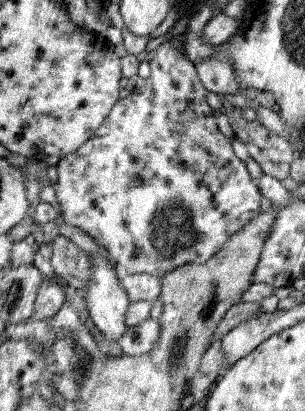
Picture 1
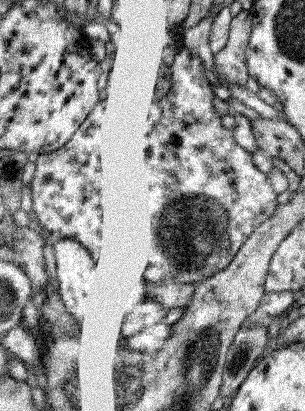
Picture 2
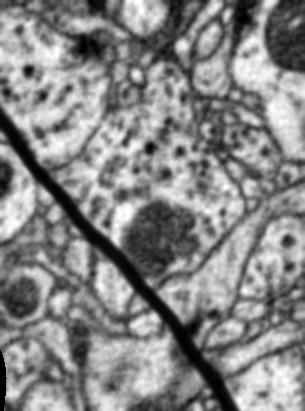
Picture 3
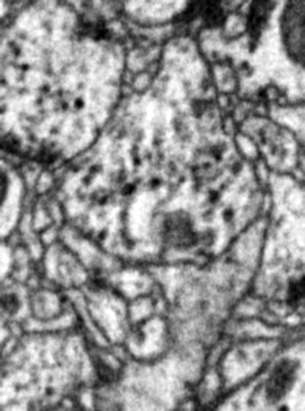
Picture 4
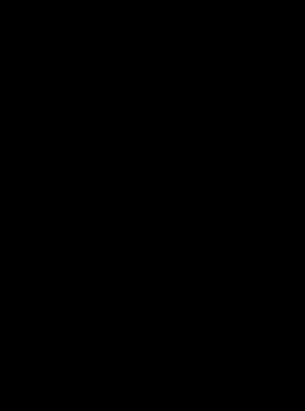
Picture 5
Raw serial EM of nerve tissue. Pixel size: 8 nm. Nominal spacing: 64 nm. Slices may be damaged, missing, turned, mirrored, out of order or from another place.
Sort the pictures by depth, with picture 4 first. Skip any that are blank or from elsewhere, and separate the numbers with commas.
4, 1, 3, 2

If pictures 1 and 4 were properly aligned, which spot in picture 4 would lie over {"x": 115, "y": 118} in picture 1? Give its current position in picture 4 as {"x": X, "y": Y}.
{"x": 119, "y": 121}

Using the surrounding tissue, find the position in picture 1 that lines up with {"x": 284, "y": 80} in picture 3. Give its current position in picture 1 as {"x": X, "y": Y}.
{"x": 295, "y": 75}

